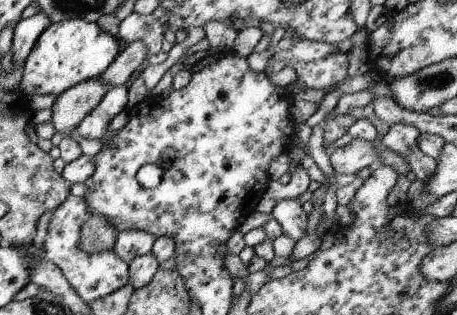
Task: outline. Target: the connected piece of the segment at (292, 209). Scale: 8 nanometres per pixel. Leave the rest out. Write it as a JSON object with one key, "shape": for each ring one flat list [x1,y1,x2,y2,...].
{"shape":[[278,200,272,207,273,220,278,222,282,235,294,240,294,244,305,235,307,215,301,208,301,200]]}

